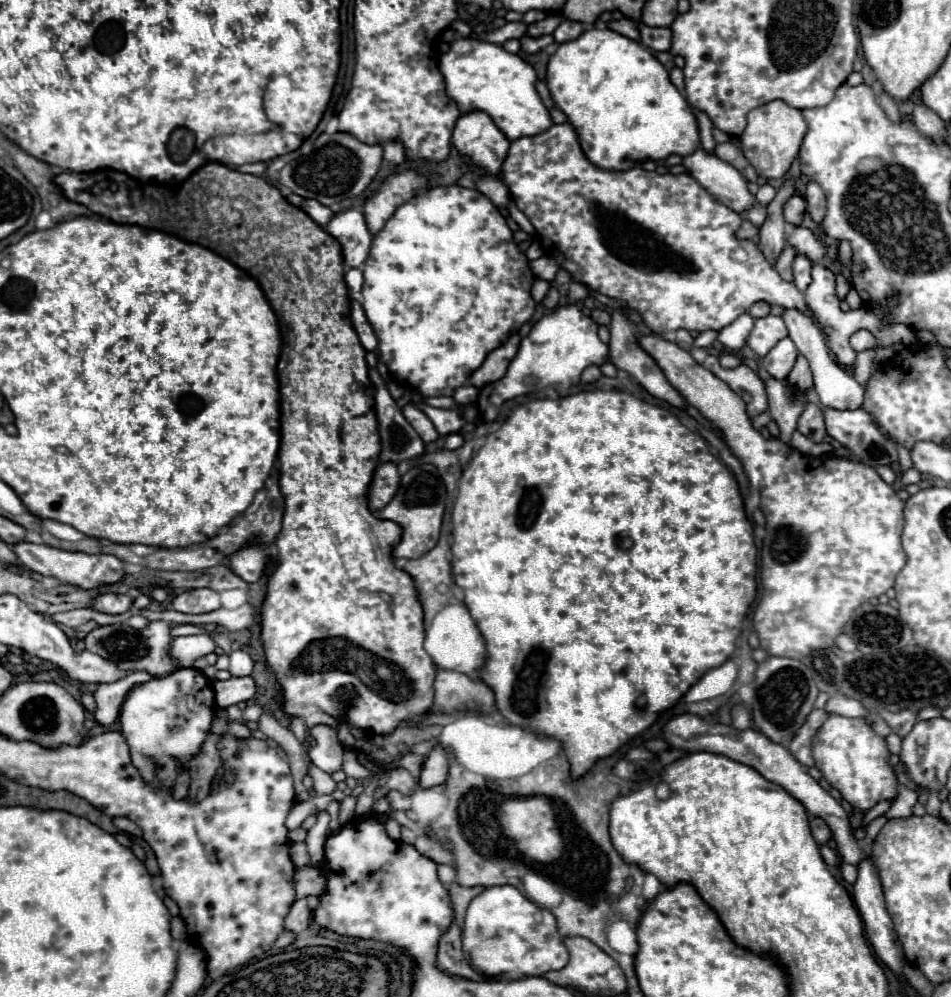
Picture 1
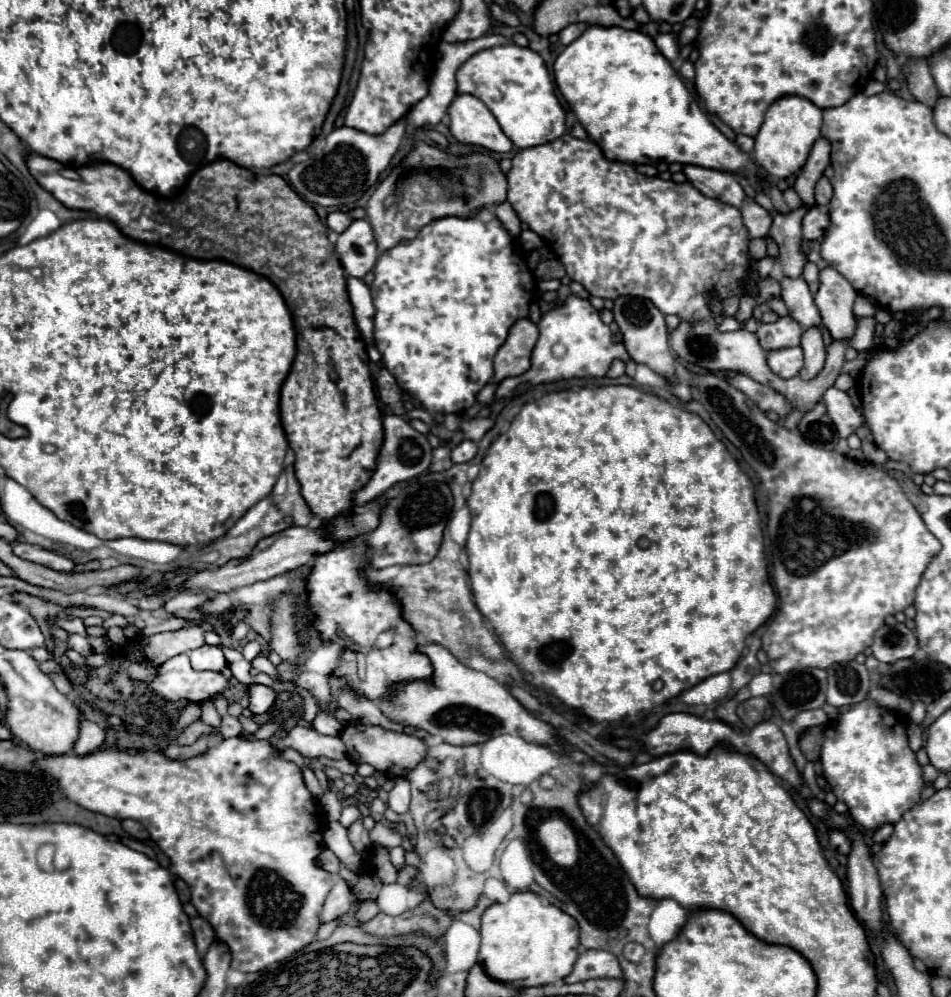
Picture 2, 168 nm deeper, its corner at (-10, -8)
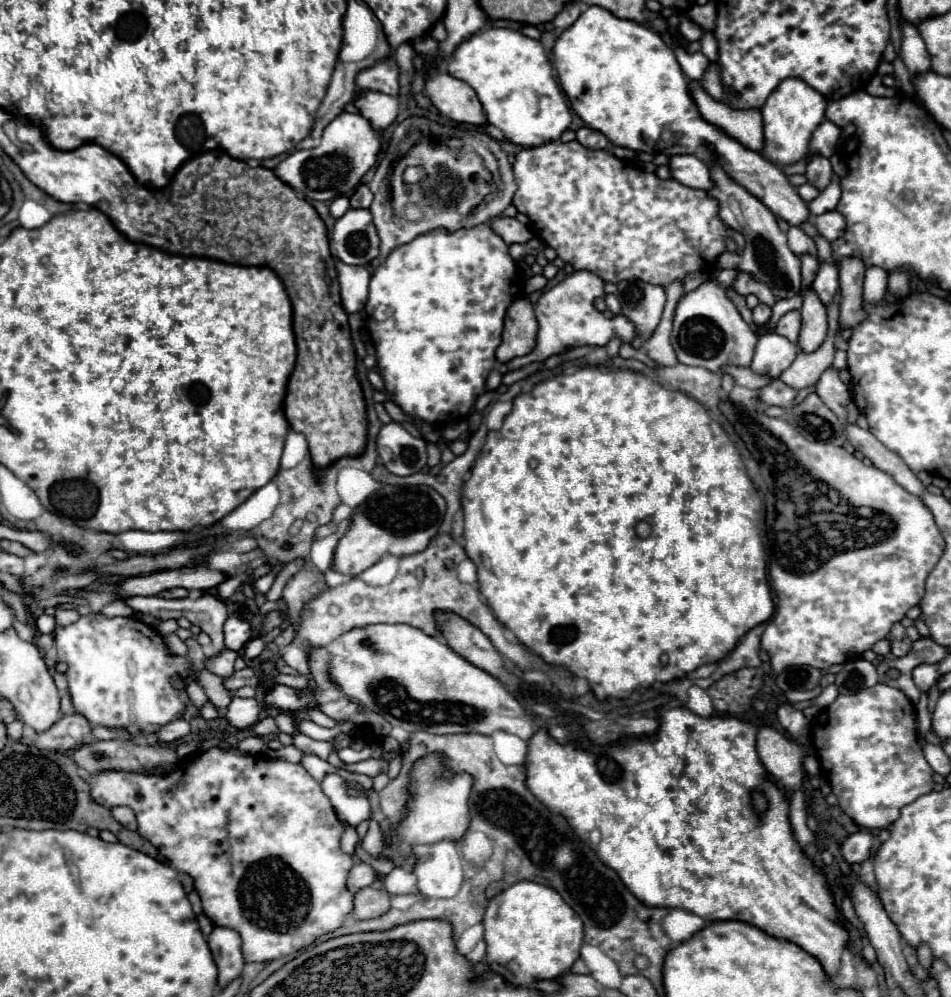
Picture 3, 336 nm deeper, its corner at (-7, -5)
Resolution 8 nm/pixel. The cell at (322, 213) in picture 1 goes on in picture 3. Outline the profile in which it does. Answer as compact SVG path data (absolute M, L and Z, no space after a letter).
M359 185L359 189L351 195L351 207L353 209L369 209L371 205L371 199L373 199L373 193L369 191L367 185Z

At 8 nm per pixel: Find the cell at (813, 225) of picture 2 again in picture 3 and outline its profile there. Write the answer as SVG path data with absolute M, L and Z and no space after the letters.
M827 211L827 213L815 217L815 227L817 227L817 233L823 239L833 241L845 229L845 219L843 219L843 215L839 211Z

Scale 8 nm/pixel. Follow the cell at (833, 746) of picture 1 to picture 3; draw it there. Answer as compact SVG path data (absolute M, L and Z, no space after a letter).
M877 683L855 695L839 695L833 705L817 715L813 723L813 747L819 755L825 777L839 799L841 811L869 831L889 827L899 817L903 805L933 791L933 769L925 761L917 743L915 707L899 689L889 685Z

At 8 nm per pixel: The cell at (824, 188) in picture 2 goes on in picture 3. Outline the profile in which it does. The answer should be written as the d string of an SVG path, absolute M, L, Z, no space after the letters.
M815 155L811 157L811 161L807 163L807 173L805 173L807 181L817 187L819 191L825 189L829 183L831 183L831 177L833 177L833 171L831 171L831 165L829 165L829 159L821 157L821 155Z

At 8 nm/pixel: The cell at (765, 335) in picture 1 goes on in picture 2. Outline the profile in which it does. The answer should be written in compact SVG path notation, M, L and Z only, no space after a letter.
M782 316L772 324L760 324L758 338L764 350L778 350L788 346L800 346L802 326L792 316Z

